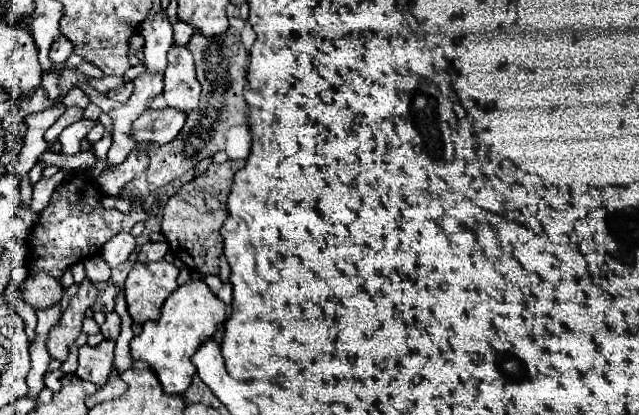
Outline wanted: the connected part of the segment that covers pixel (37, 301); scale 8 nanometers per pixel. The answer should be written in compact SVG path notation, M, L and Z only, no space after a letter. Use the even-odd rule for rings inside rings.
M40 271L40 275L28 275L18 289L22 291L24 303L28 303L34 311L52 307L64 297L62 283L56 283L56 279L50 279L50 275L44 275L44 271Z

